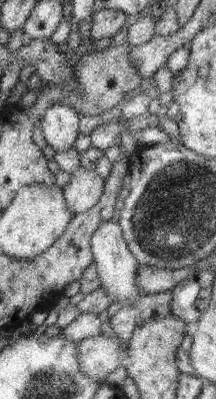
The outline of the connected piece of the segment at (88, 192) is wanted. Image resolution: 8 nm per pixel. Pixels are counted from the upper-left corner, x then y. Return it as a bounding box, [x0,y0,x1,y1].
[63,166,104,214]

